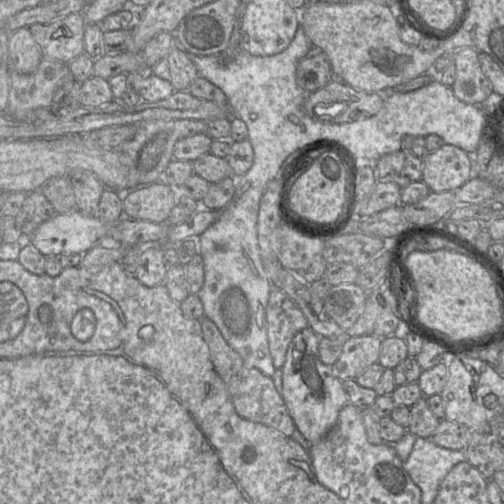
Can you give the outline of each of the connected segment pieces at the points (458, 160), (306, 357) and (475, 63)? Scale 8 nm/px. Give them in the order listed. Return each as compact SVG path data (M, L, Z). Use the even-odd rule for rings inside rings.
M444 144L422 159L422 181L432 192L457 191L473 176L469 154Z
M307 327L290 342L282 367L282 397L297 430L310 443L319 442L336 424L339 412L349 403L342 380L333 373L332 366L324 364L318 352L320 337Z
M474 48L460 49L454 64L456 79L451 89L459 100L467 104L479 105L493 93L492 84L483 73L478 52Z

